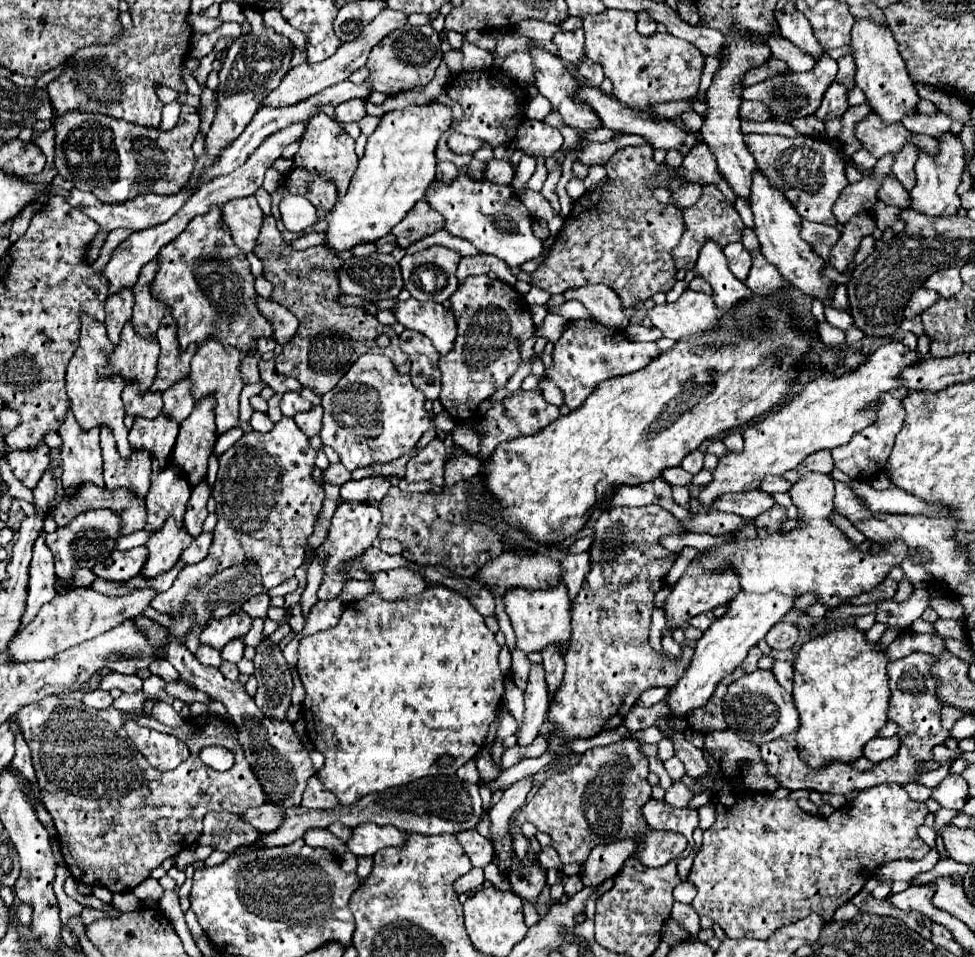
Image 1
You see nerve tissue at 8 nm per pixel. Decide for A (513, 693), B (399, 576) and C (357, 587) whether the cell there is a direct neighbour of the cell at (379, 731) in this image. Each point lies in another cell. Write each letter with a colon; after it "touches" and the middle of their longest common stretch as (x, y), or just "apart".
A: touches (503, 691)
B: touches (399, 599)
C: touches (359, 598)

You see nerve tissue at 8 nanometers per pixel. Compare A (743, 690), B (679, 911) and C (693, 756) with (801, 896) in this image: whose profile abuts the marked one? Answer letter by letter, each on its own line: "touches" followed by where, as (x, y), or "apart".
A: touches (742, 737)
B: touches (694, 909)
C: touches (707, 765)

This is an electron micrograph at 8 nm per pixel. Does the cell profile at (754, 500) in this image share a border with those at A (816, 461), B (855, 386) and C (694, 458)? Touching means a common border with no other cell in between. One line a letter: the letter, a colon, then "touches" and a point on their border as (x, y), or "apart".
A: apart
B: touches (723, 494)
C: apart

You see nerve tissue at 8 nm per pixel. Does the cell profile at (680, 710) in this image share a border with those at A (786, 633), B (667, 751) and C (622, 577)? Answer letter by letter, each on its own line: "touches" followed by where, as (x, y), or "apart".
A: touches (772, 626)
B: apart
C: touches (685, 670)

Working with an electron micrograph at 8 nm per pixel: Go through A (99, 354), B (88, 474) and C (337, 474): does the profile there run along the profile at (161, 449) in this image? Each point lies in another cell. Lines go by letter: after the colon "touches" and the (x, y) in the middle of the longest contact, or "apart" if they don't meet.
A: touches (128, 440)
B: apart
C: apart

